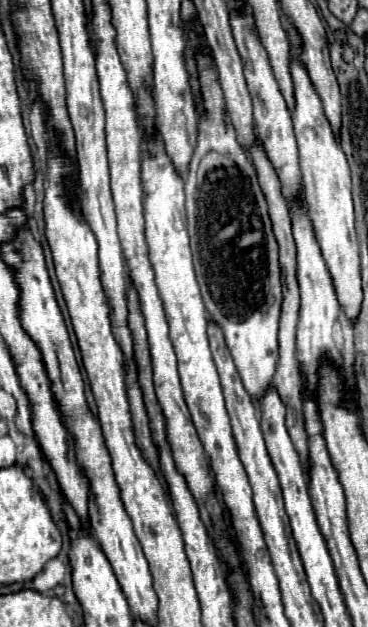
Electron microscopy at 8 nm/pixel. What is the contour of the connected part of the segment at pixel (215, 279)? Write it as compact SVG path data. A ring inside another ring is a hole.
M197 45L195 63L199 79L199 135L191 159L191 173L185 181L193 265L209 319L221 325L227 349L245 389L253 399L261 399L265 387L273 381L279 359L277 331L283 301L279 247L255 167L243 145L237 141L235 127L227 113L225 95L217 79L217 69L213 67L215 61L211 61L211 55L203 53L201 45Z

